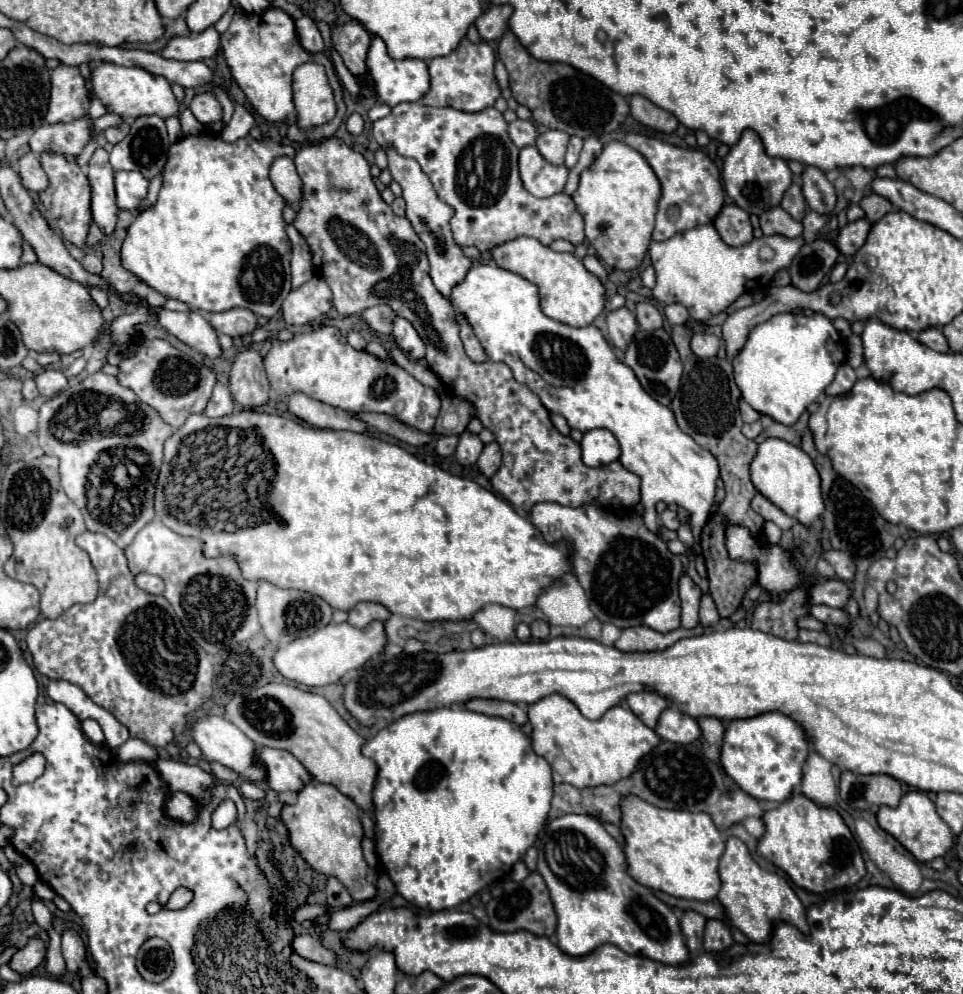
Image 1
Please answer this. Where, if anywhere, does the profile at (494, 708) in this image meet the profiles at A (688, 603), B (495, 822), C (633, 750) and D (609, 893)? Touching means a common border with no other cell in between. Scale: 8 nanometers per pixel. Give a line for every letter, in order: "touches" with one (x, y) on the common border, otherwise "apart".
A: apart
B: touches (492, 715)
C: touches (527, 713)
D: apart

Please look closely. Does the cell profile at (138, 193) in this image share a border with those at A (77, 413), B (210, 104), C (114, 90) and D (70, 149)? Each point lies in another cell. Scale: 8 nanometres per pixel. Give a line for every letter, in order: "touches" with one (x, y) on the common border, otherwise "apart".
A: apart
B: apart
C: apart
D: apart

